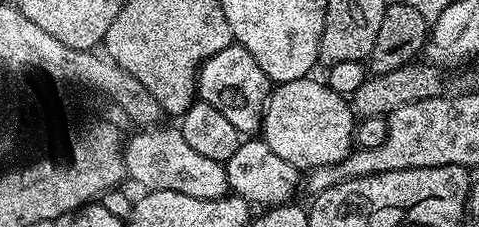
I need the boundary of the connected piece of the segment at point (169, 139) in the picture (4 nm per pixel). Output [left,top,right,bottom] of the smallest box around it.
[123,125,229,199]

